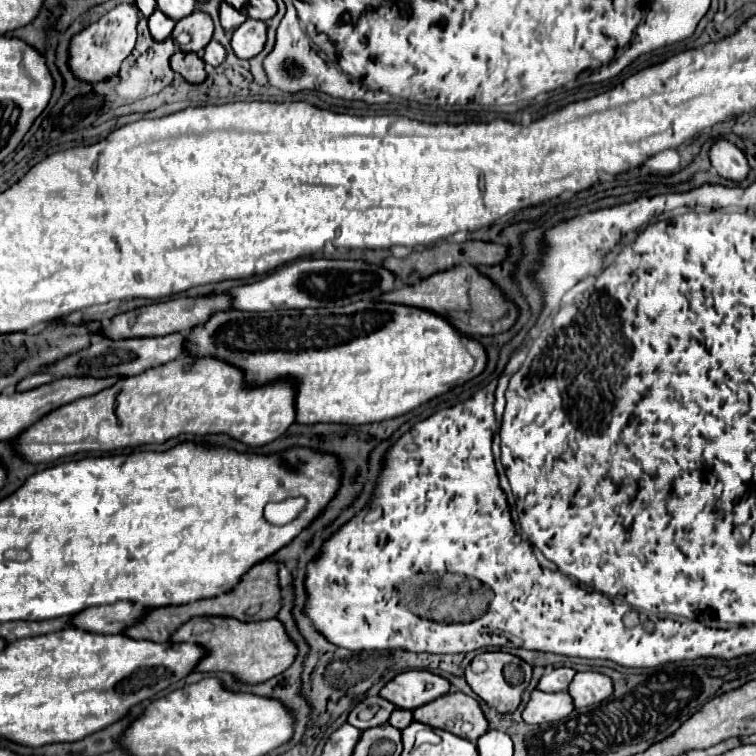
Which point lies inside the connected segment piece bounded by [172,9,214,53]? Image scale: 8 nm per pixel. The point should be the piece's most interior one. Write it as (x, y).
(199, 23)

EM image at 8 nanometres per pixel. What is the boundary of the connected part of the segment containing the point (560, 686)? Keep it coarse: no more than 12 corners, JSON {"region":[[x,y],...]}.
{"region":[[572,667],[552,669],[536,689],[544,693],[566,691],[576,671]]}

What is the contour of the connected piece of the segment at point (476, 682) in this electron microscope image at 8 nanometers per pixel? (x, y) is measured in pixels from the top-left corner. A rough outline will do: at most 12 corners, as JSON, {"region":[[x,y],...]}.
{"region":[[516,655],[475,656],[466,681],[498,713],[516,711],[532,667]]}

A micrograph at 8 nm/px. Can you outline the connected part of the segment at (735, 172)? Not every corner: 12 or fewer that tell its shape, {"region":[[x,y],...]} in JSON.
{"region":[[734,143],[710,147],[712,167],[726,179],[742,181],[750,171]]}

